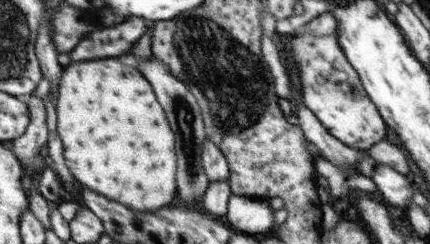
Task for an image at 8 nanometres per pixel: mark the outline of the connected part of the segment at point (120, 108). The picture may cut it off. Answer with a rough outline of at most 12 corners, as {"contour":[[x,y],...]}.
{"contour":[[119,57],[72,61],[66,166],[138,211],[175,197],[175,135]]}

